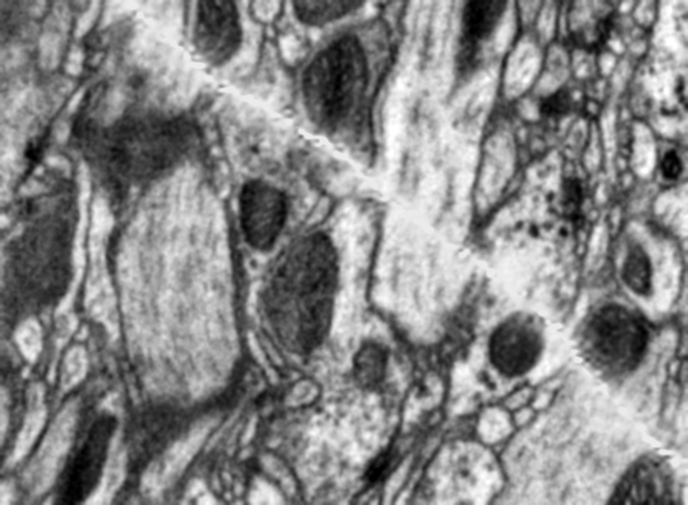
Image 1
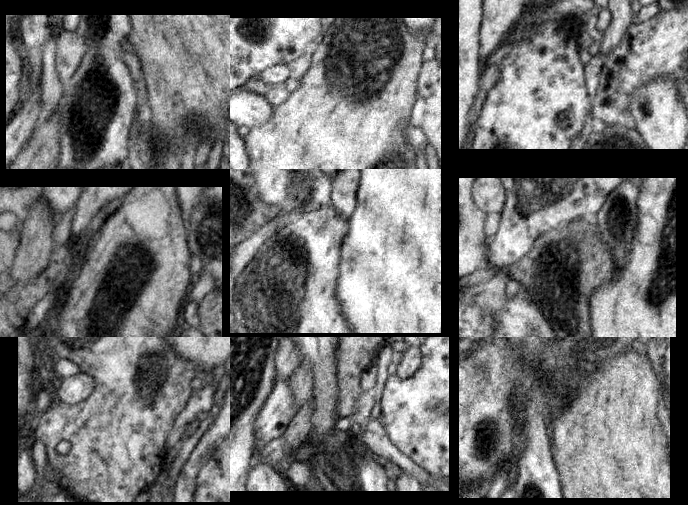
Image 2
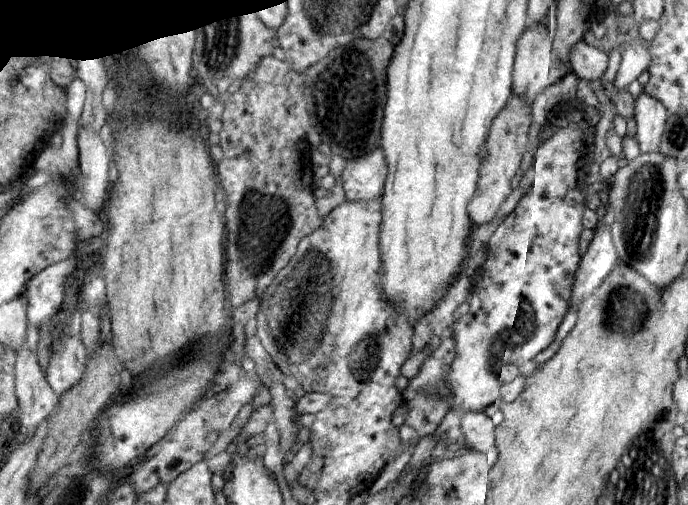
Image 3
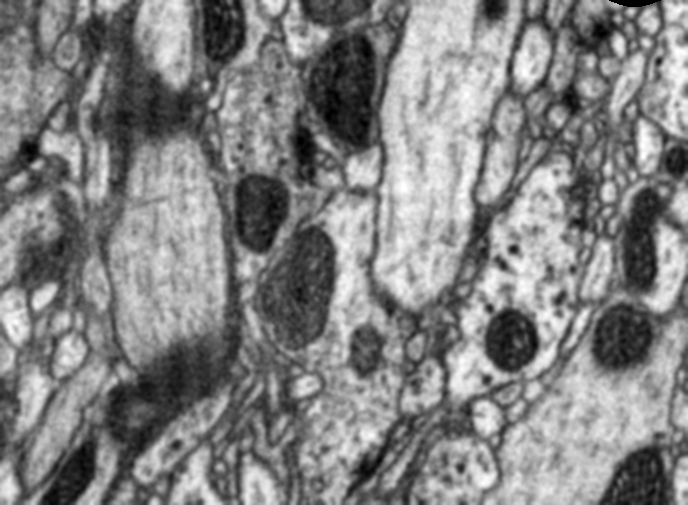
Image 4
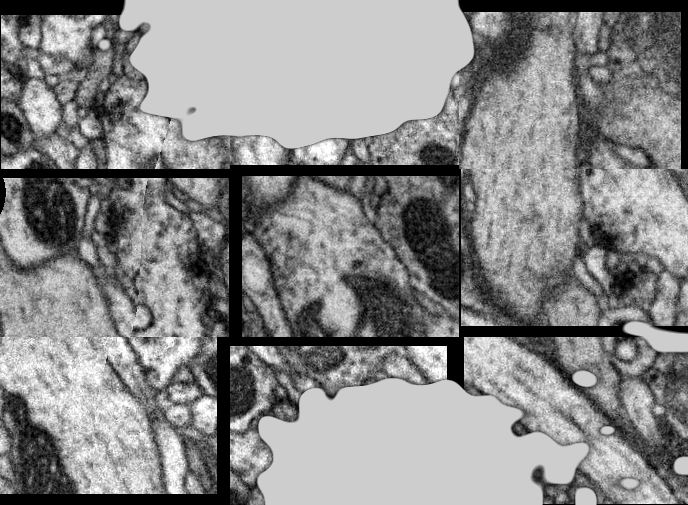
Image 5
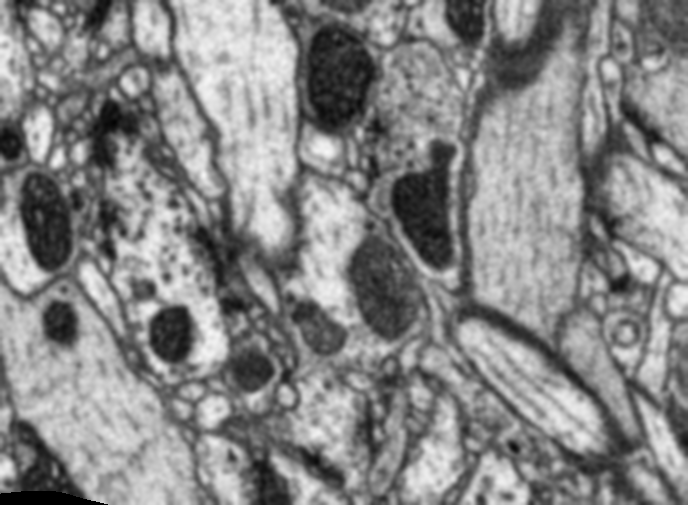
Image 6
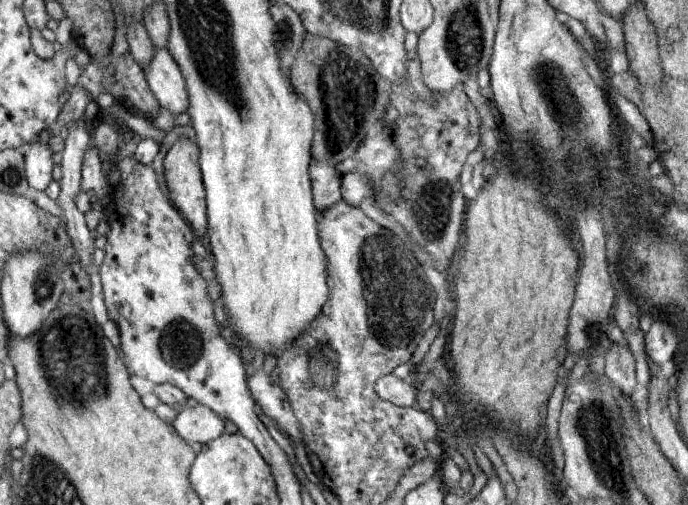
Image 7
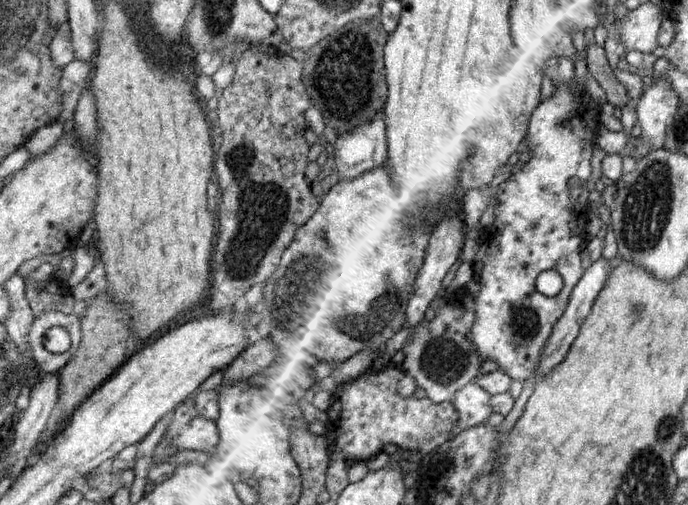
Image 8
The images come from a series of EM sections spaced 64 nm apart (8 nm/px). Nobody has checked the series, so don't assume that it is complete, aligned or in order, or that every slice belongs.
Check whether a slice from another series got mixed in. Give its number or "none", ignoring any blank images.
none

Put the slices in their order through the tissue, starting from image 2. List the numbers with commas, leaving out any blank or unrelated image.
2, 7, 1, 4, 3, 6, 8, 5

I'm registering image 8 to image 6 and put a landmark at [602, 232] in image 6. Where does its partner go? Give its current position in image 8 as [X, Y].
[80, 239]

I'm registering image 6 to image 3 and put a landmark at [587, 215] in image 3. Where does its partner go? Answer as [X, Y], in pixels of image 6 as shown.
[101, 233]

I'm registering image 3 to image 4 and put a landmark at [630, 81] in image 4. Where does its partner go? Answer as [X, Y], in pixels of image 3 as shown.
[631, 63]

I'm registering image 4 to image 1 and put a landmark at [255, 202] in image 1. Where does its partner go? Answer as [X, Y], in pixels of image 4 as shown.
[250, 197]

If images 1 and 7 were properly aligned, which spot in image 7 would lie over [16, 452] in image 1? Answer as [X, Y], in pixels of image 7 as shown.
[676, 447]

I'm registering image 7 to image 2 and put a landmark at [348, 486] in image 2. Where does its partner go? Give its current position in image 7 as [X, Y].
[99, 164]

